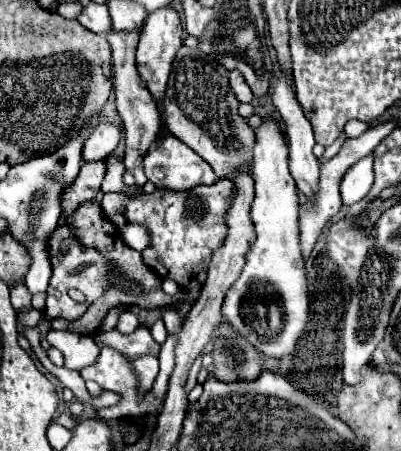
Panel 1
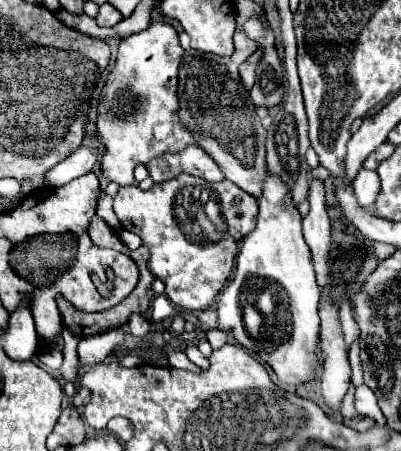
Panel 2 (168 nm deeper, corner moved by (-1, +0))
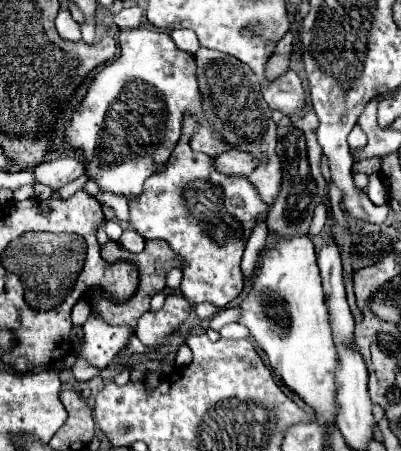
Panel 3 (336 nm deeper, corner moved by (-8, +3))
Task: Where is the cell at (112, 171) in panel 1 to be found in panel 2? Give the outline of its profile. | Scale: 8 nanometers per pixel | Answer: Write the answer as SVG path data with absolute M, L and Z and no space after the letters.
M101 193L101 197L99 197L99 207L97 207L96 214L99 217L103 217L105 222L109 222L109 225L111 225L115 231L121 229L119 220L113 210L113 198L107 193Z

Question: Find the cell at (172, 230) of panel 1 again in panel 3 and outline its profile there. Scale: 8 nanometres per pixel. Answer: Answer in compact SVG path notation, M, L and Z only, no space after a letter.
M178 140L162 172L144 182L144 192L130 200L130 226L144 238L162 238L184 258L184 278L180 292L190 304L212 302L226 308L244 288L240 260L248 236L260 214L268 206L246 176L226 176L218 172L212 158L192 152L188 142Z

